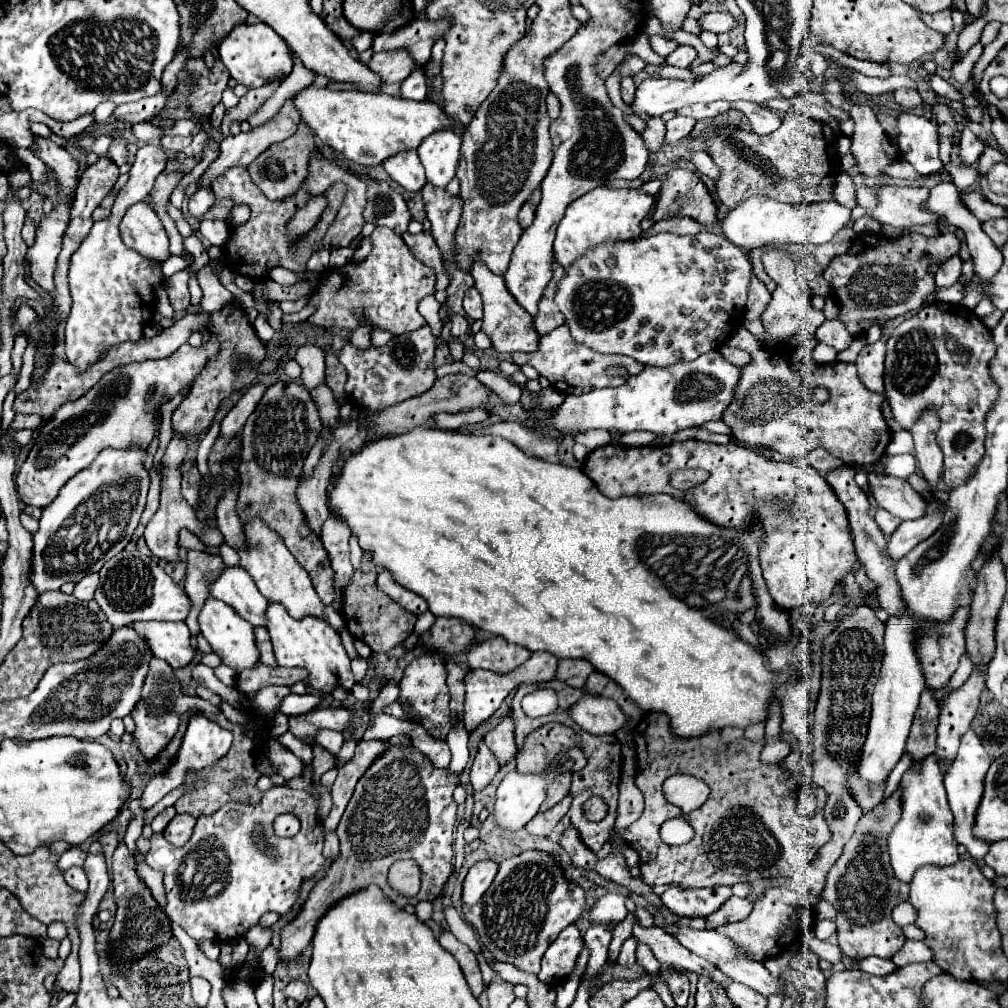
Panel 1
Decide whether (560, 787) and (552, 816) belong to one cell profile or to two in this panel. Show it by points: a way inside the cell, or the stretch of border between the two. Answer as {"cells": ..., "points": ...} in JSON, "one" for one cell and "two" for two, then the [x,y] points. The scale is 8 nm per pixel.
{"cells":"two","points":[[539,812],[548,811],[548,809],[560,803],[565,796],[570,794]]}

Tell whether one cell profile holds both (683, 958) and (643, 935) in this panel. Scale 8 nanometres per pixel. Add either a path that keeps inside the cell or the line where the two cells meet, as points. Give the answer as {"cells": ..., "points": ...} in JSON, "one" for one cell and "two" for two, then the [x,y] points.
{"cells":"one","points":[[669,947]]}

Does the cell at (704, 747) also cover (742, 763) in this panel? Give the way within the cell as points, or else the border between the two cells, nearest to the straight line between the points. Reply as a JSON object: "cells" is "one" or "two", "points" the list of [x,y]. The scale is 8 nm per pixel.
{"cells":"one","points":[[722,761]]}

